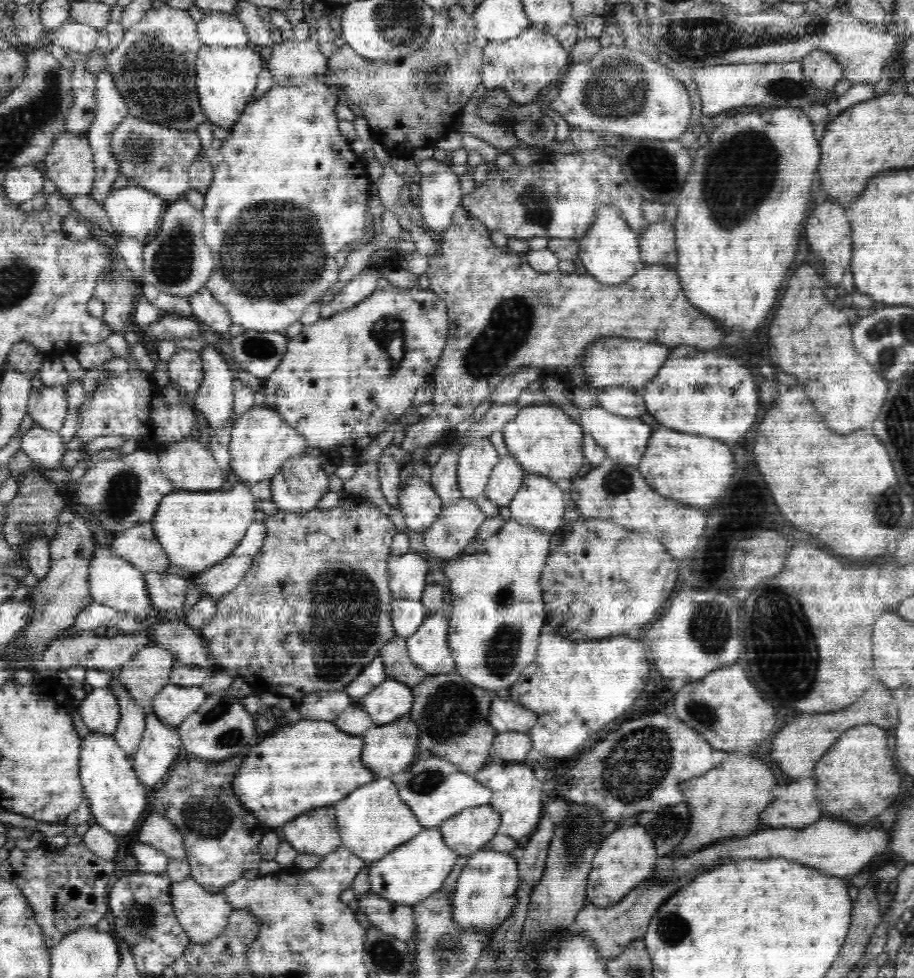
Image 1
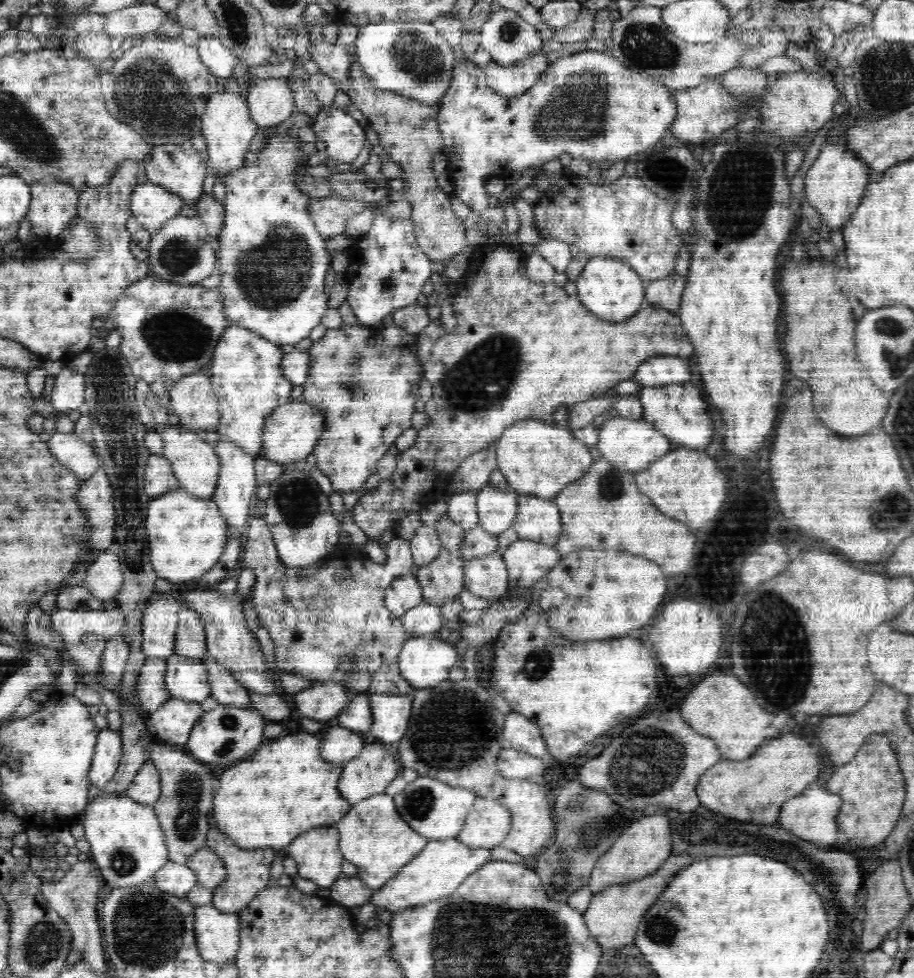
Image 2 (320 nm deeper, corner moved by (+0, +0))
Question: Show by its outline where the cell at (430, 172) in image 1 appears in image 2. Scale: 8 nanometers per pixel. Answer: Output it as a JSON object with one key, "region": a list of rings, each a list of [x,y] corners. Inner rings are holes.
{"region":[[[586,49],[557,59],[540,75],[536,84],[520,96],[507,97],[493,91],[485,83],[482,69],[472,60],[457,62],[450,88],[442,97],[437,121],[444,141],[441,150],[447,156],[454,192],[480,216],[489,210],[489,193],[485,185],[504,170],[522,173],[535,168],[540,171],[548,160],[559,158],[560,154],[589,161],[622,161],[626,156],[630,158],[638,152],[651,150],[671,128],[677,112],[674,92],[665,85],[644,72],[628,68],[605,51]]]}

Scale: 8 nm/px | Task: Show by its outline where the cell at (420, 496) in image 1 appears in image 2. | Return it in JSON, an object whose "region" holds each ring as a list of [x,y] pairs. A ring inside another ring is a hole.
{"region":[[[424,524],[416,530],[414,538],[409,543],[415,570],[424,568],[426,564],[430,564],[443,548],[436,528],[430,528]]]}

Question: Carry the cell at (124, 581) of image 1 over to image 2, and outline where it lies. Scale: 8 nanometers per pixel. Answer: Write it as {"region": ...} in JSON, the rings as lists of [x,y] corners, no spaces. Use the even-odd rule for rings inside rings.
{"region":[[[154,596],[144,612],[142,622],[142,650],[146,658],[163,657],[168,660],[174,656],[174,642],[176,642],[176,630],[178,628],[178,614],[182,608],[182,602],[176,602],[172,596]]]}

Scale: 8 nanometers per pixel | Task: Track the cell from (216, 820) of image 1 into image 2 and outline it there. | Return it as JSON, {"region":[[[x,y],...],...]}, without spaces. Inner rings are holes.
{"region":[[[212,808],[208,812],[208,817],[210,817],[210,830],[208,830],[208,836],[206,836],[206,846],[216,853],[226,871],[225,880],[213,890],[212,906],[222,913],[238,914],[244,908],[248,908],[248,904],[273,882],[271,879],[271,866],[275,860],[275,849],[244,849],[215,824]]]}

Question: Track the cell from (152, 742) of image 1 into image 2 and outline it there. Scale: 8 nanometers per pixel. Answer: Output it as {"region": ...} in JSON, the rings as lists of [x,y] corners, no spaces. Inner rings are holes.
{"region":[[[152,760],[144,763],[133,777],[127,791],[132,800],[154,806],[162,792],[162,779],[159,776],[158,765]]]}

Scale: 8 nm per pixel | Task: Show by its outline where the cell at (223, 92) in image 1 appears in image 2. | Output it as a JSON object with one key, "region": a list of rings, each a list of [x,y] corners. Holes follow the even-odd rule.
{"region":[[[212,94],[206,102],[201,118],[201,135],[206,139],[210,172],[224,183],[223,176],[244,164],[244,156],[250,151],[250,142],[258,132],[251,119],[249,104],[238,94]]]}

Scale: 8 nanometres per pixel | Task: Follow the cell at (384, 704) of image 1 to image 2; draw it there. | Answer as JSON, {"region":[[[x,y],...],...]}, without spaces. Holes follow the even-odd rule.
{"region":[[[413,692],[411,695],[398,693],[370,694],[373,723],[372,736],[384,744],[397,745],[408,730],[411,716]]]}

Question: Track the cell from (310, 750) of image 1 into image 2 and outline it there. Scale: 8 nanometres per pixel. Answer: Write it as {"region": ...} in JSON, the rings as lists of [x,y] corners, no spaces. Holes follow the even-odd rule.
{"region":[[[298,732],[294,736],[280,738],[270,744],[262,744],[252,758],[238,761],[228,768],[217,782],[213,800],[215,824],[244,849],[272,848],[284,849],[300,834],[322,825],[336,825],[349,811],[350,801],[339,792],[339,778],[343,765],[320,758],[320,738],[322,734]]]}

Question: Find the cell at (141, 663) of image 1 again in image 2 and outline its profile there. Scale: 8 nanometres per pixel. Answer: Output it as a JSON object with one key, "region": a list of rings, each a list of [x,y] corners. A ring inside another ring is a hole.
{"region":[[[163,657],[148,658],[142,666],[136,683],[138,707],[149,715],[171,698],[165,685],[167,660]]]}

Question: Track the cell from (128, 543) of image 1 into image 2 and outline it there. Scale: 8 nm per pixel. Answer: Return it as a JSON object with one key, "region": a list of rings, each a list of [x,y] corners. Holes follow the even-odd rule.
{"region":[[[106,549],[87,568],[82,586],[87,588],[92,596],[110,606],[116,599],[116,594],[120,592],[122,584],[124,584],[124,575],[119,559]]]}

